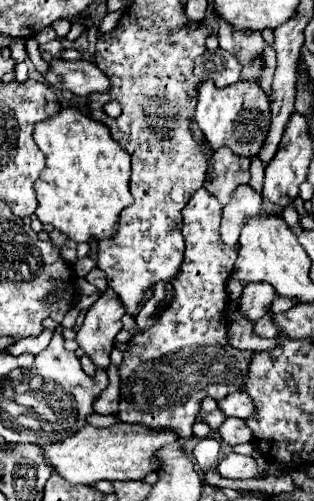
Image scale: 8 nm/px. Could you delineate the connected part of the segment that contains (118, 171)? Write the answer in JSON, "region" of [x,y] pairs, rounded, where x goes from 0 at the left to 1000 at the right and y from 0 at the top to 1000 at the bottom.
{"region":[[[223,212],[197,216],[178,232],[115,248],[108,279],[146,311],[146,331],[127,343],[108,371],[121,395],[121,439],[134,447],[166,447],[178,459],[210,467],[236,483],[331,479],[369,471],[382,423],[420,407],[420,387],[408,379],[414,311],[408,303],[395,303],[395,295],[382,295],[382,287],[369,287],[369,279],[357,279],[344,255]]]}

